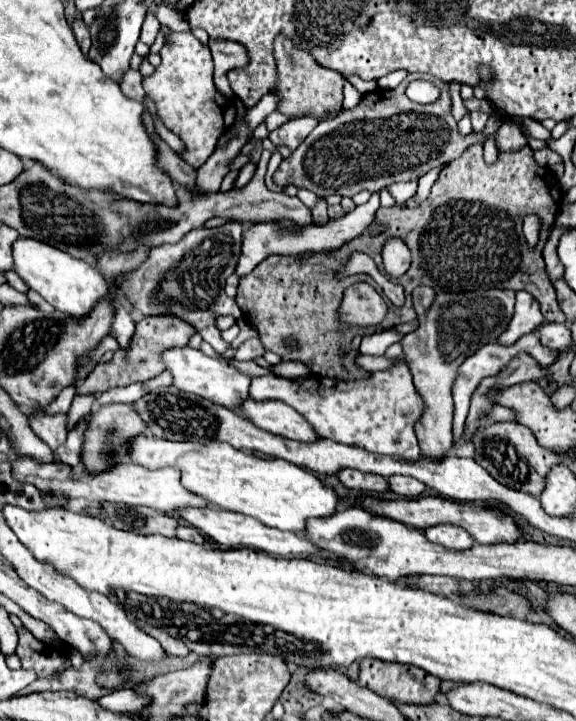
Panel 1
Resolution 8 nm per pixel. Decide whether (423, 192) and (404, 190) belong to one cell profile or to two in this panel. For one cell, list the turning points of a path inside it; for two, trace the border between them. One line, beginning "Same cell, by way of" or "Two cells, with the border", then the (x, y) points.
Two cells, with the border (402, 206), (406, 201), (410, 200), (416, 194), (416, 191), (418, 190), (417, 181)

